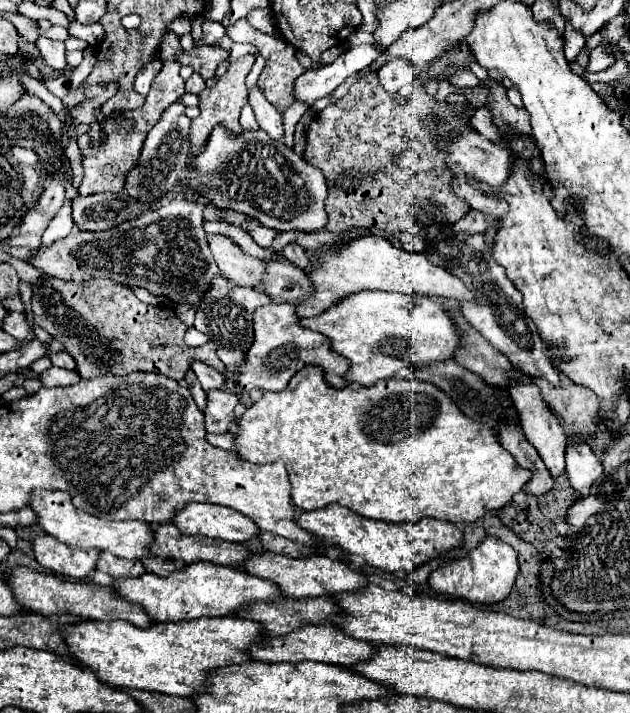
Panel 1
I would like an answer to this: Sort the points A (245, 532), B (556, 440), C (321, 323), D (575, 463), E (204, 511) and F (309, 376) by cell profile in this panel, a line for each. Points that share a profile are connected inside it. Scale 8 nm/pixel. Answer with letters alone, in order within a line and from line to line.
A E
B
C
D
F

